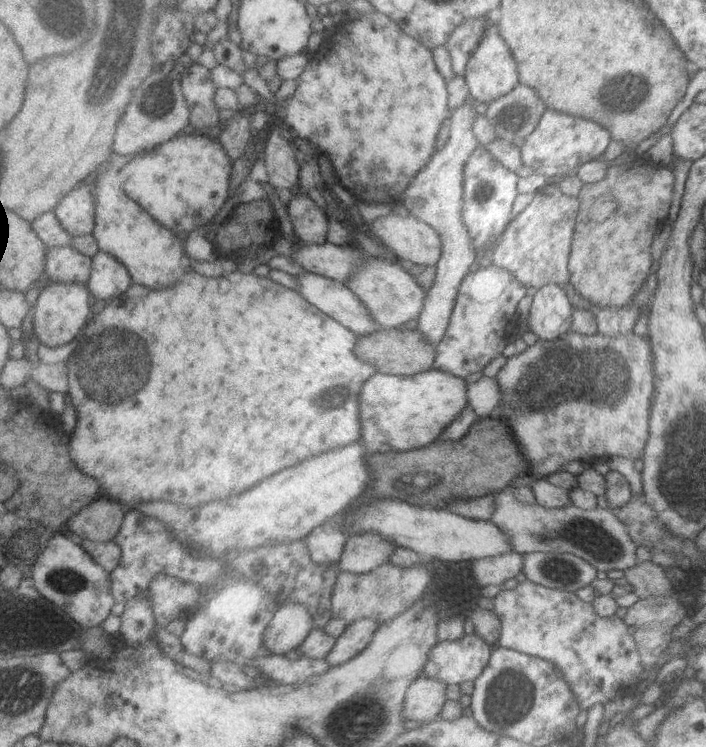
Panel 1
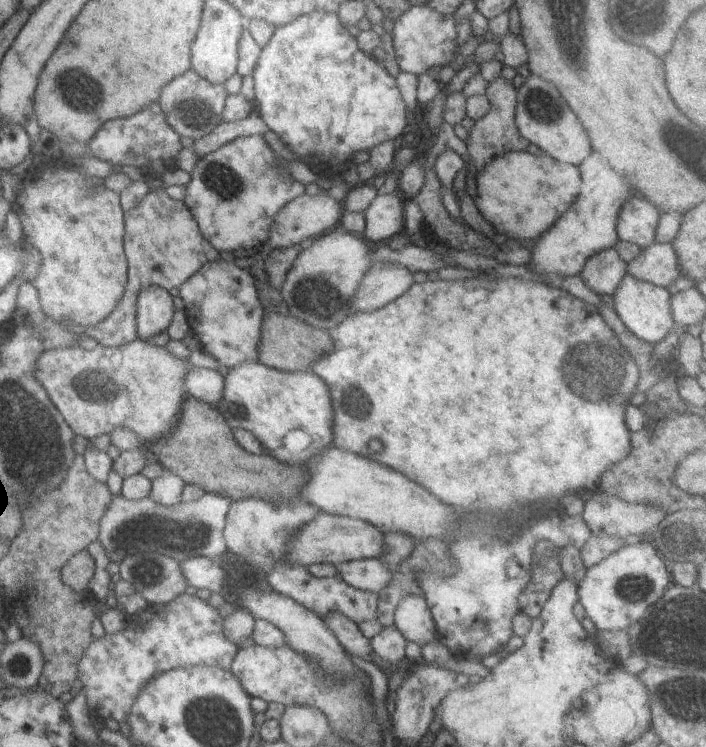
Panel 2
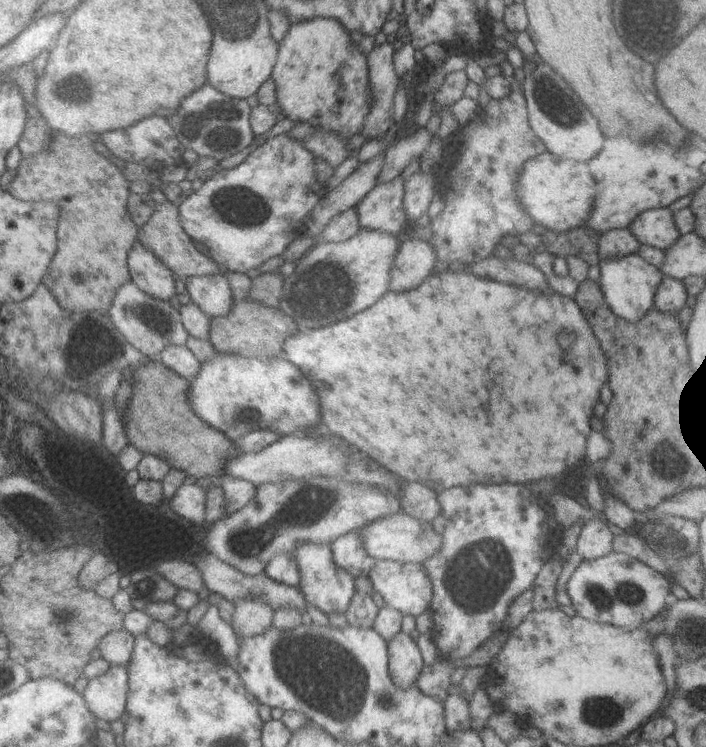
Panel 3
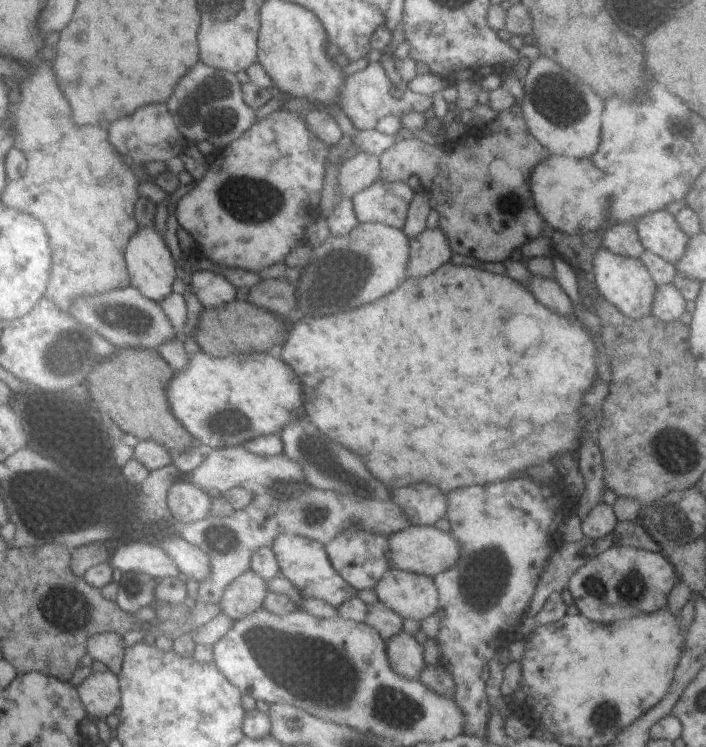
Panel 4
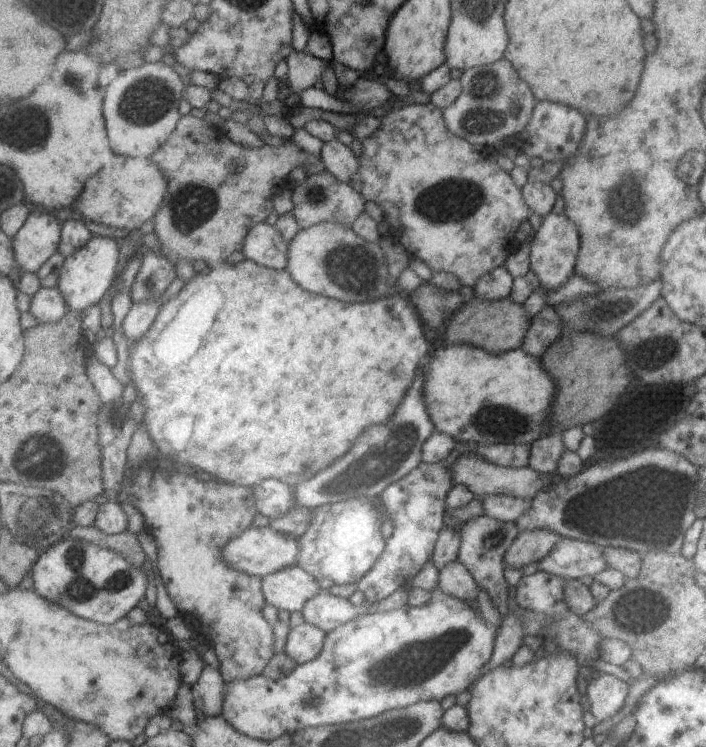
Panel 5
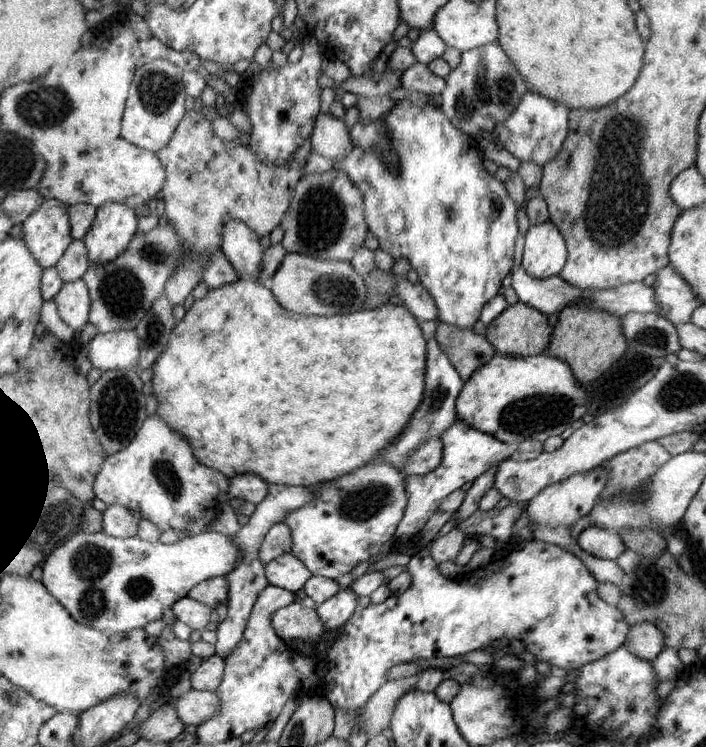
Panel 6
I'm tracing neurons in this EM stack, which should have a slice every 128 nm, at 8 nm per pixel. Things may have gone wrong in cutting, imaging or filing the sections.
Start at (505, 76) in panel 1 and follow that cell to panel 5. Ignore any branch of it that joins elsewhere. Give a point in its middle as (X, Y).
(477, 37)

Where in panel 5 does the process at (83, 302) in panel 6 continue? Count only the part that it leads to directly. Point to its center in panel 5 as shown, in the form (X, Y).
(48, 305)

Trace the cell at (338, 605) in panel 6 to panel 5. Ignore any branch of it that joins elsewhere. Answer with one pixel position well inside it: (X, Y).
(303, 643)

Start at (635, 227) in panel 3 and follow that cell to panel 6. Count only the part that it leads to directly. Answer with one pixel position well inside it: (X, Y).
(47, 231)

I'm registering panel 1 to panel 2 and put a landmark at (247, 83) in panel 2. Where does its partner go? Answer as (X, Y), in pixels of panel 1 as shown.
(456, 96)

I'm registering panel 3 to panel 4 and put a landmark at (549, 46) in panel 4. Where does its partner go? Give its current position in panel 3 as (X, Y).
(554, 47)

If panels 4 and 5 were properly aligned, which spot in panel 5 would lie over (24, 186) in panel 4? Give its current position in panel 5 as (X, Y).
(681, 186)

